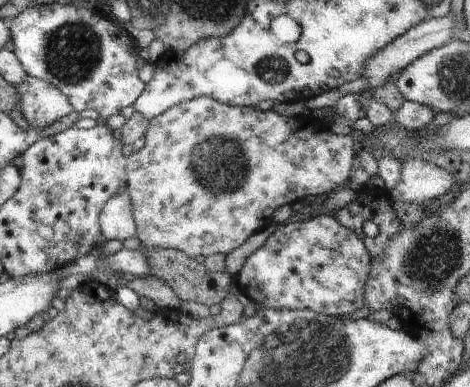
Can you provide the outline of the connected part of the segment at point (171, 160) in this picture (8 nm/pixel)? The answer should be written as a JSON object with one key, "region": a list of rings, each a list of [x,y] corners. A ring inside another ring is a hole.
{"region":[[[199,96],[195,99],[175,104],[161,115],[149,119],[145,145],[137,152],[133,152],[126,162],[126,182],[131,201],[133,202],[133,215],[135,220],[135,234],[140,239],[141,248],[146,249],[176,249],[185,252],[189,257],[198,255],[213,255],[222,253],[226,256],[235,248],[242,246],[246,239],[266,228],[272,222],[272,214],[284,204],[293,204],[306,196],[320,196],[332,193],[338,186],[348,185],[352,173],[352,160],[356,156],[352,137],[350,135],[337,135],[331,130],[322,128],[320,120],[314,120],[310,115],[296,115],[287,117],[276,111],[262,111],[253,107],[227,105],[212,97]]]}

